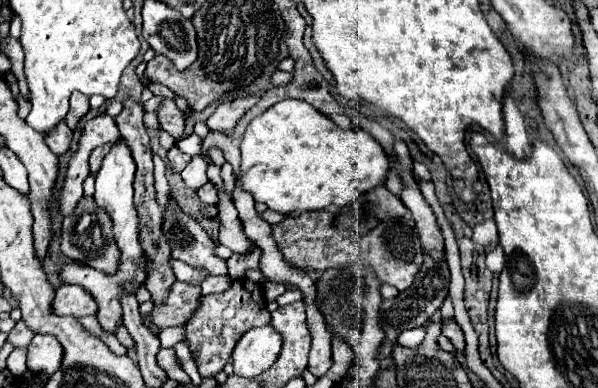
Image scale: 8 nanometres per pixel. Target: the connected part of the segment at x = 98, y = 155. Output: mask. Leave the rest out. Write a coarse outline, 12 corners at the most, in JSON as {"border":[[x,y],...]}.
{"border":[[112,144],[98,146],[90,154],[90,174],[96,176],[108,148]]}

